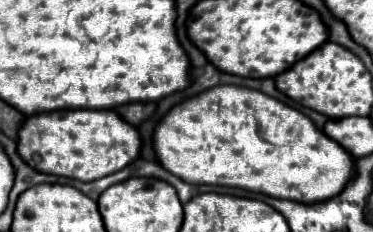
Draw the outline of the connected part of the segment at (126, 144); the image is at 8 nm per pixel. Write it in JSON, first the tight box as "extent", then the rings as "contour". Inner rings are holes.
{"extent":[18,109,138,181],"contour":[[[72,109],[28,115],[18,129],[18,155],[22,161],[40,173],[52,173],[80,181],[94,181],[124,169],[138,157],[138,149],[138,131],[118,117],[118,113],[106,109]]]}

